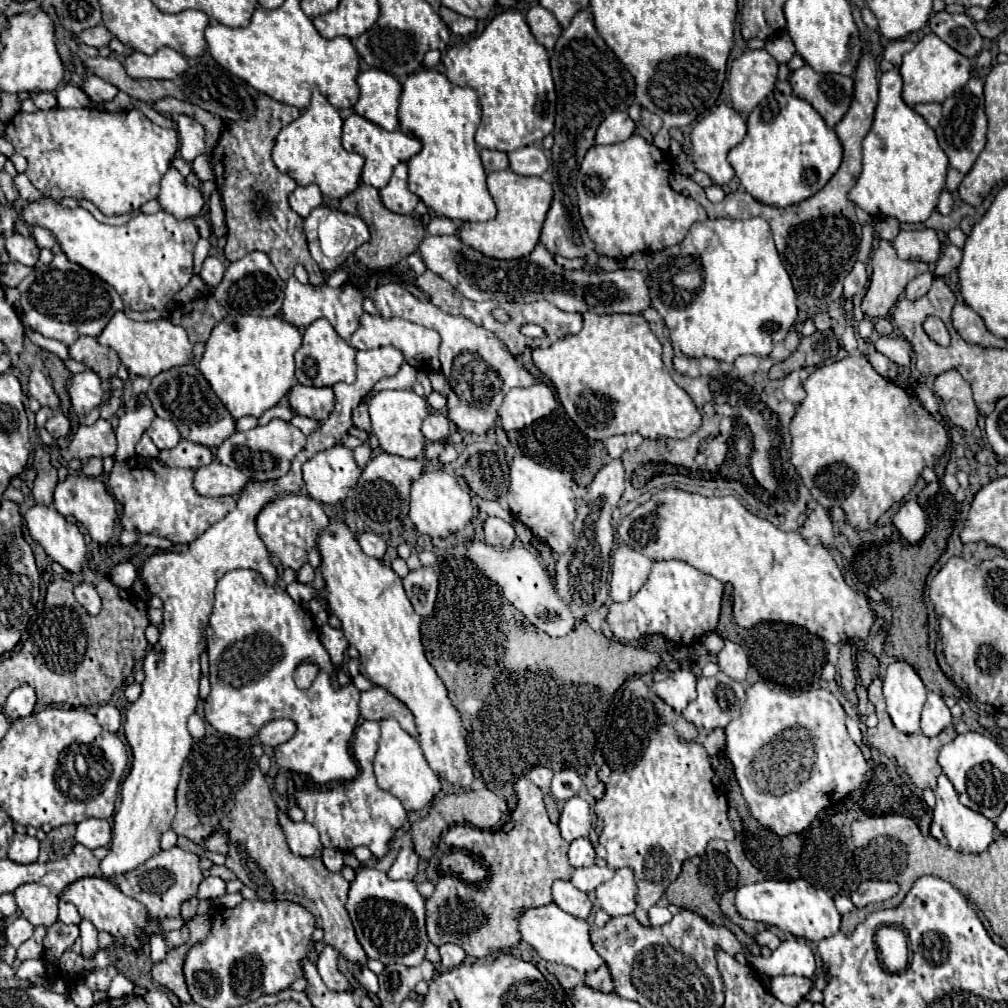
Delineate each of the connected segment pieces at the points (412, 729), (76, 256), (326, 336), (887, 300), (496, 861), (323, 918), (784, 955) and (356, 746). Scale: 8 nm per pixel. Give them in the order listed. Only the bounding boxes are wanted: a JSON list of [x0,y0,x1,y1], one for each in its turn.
[[360,686,418,736],[20,196,200,310],[294,318,356,386],[862,240,928,318],[426,776,574,958],[172,732,368,970],[746,938,816,978],[296,722,406,858]]

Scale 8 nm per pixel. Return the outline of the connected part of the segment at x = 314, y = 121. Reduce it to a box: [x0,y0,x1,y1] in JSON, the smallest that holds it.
[272,90,364,198]

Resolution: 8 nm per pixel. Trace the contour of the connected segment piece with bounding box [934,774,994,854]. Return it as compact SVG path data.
M942 774L938 778L938 788L936 788L936 808L934 808L934 822L942 826L942 832L946 834L948 844L962 852L962 854L980 854L984 852L992 840L994 840L994 822L988 820L986 816L982 816L980 812L974 812L970 808L966 808L960 800L958 794L952 786L952 782Z

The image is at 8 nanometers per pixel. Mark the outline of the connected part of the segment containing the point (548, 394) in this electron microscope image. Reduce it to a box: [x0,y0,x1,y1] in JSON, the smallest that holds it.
[500,382,554,432]

